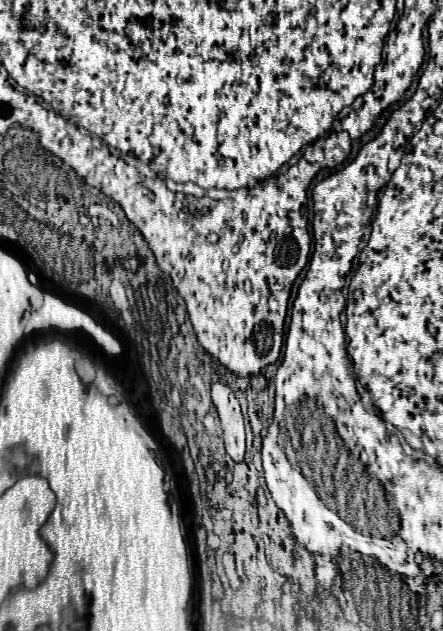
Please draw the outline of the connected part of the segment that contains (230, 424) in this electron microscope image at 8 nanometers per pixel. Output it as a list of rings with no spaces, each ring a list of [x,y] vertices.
[[[213,383],[211,397],[221,417],[225,451],[235,463],[243,463],[245,461],[245,427],[243,427],[243,415],[235,399],[235,393],[225,383]]]

